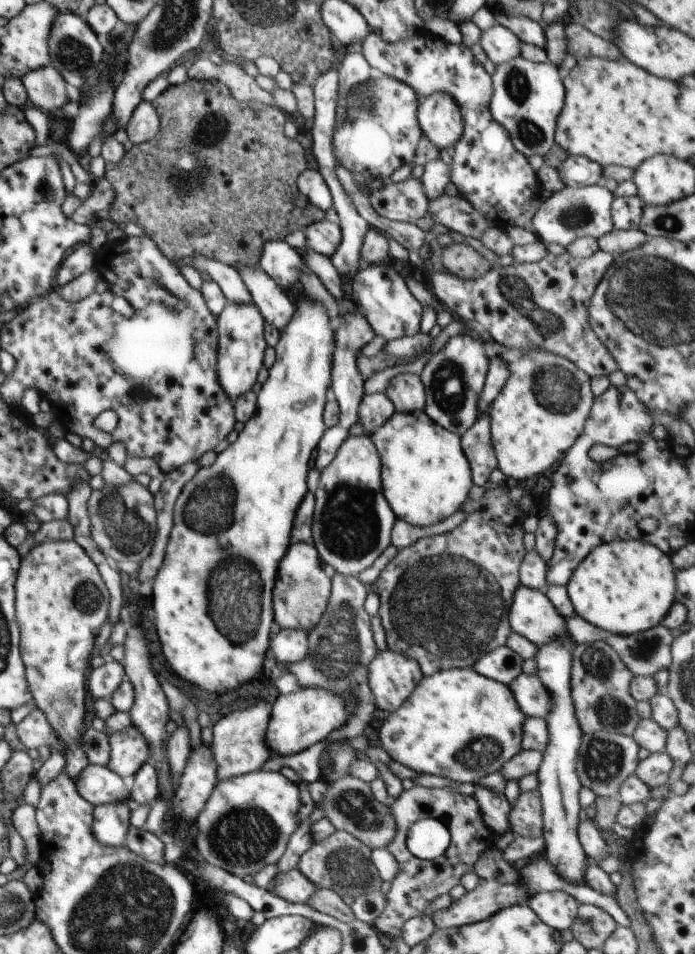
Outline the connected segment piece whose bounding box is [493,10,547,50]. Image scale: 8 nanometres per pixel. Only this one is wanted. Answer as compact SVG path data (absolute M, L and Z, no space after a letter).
M493 12L498 25L509 28L521 40L522 43L533 44L535 47L543 48L547 45L544 26L532 19L519 17L500 12Z

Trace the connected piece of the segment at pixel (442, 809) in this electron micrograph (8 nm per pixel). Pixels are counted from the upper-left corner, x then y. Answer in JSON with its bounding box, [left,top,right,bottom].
[374,785,493,938]

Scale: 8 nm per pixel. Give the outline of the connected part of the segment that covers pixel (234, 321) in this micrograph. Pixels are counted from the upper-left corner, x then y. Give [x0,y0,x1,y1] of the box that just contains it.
[216,302,268,402]

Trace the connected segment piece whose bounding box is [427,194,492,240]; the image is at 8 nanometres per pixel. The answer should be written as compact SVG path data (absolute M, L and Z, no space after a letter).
M446 194L436 200L429 201L428 216L432 222L438 222L449 230L460 232L462 236L479 239L492 227L491 222L458 194L450 197Z

